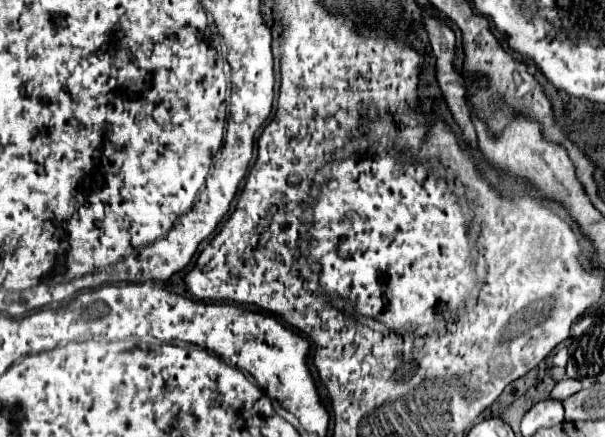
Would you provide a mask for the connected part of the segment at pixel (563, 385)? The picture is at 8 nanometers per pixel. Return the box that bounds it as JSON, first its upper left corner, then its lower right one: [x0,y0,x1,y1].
[552,378,582,400]

